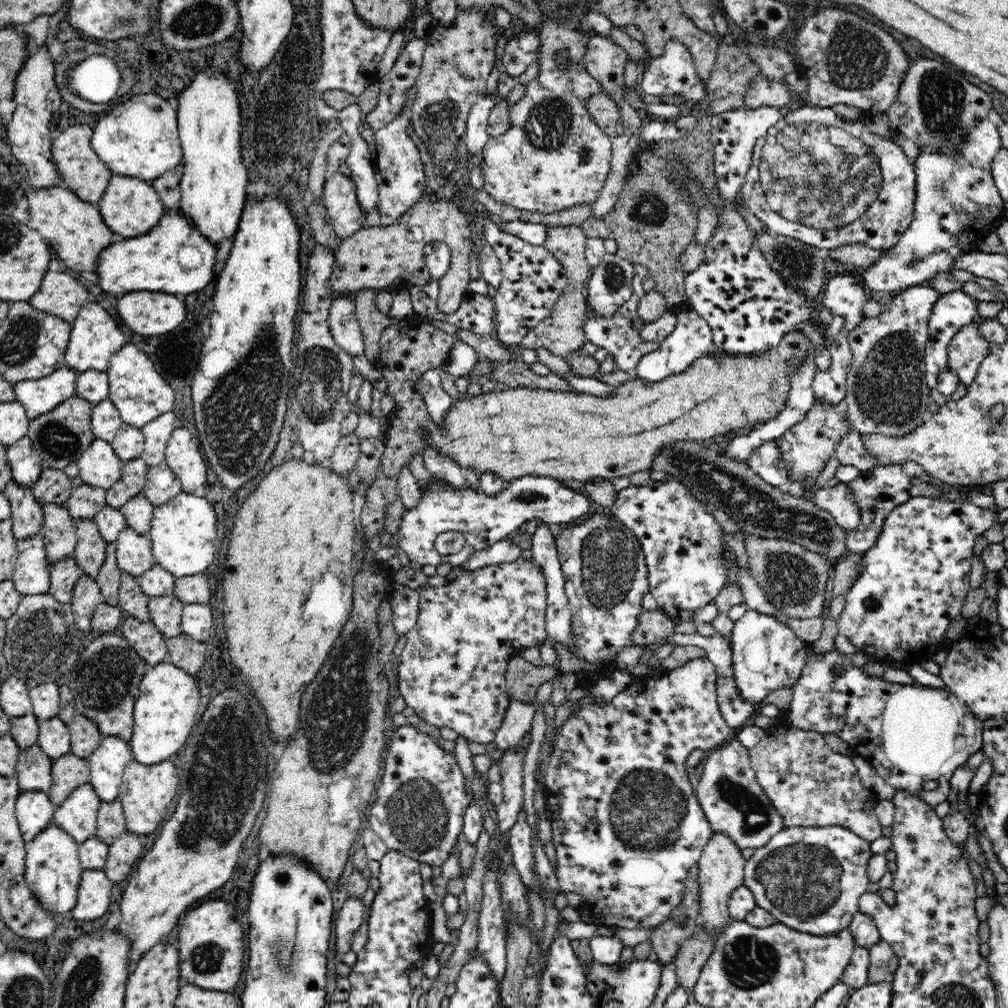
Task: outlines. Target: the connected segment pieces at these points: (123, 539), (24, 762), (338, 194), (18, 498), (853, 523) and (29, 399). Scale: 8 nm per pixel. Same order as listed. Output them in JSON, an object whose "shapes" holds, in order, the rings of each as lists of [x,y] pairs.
{"shapes":[[[[126,528],[115,540],[116,562],[122,572],[139,577],[155,564],[152,543],[148,535],[141,536],[132,528]]],[[[38,745],[22,750],[16,766],[21,792],[48,792],[53,784],[51,758]]],[[[338,172],[327,178],[323,187],[320,203],[325,207],[329,223],[339,240],[366,226],[366,214],[360,208],[356,185],[351,177]]],[[[12,479],[3,492],[10,501],[12,529],[16,540],[41,534],[43,506],[34,499],[32,489]]],[[[838,482],[835,487],[816,488],[812,501],[820,510],[830,513],[844,530],[856,528],[862,520],[847,483]]],[[[62,367],[51,372],[49,376],[40,378],[40,380],[22,380],[13,386],[16,394],[15,400],[22,403],[29,419],[46,414],[46,412],[50,412],[50,409],[56,408],[63,400],[75,395],[79,373],[70,367]]]]}

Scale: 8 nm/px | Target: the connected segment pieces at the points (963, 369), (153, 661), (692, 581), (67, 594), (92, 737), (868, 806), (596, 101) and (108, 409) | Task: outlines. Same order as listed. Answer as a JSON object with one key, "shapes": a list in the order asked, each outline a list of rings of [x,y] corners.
{"shapes":[[[[975,320],[960,328],[947,348],[947,368],[952,369],[966,387],[973,384],[982,360],[990,354],[990,341],[980,333],[978,322]]],[[[127,617],[122,624],[122,637],[126,638],[128,645],[138,652],[149,668],[168,661],[167,644],[152,622]]],[[[668,478],[666,481],[651,480],[646,484],[632,485],[618,491],[608,510],[638,541],[648,565],[648,588],[660,609],[667,613],[676,625],[686,620],[693,625],[694,610],[714,602],[718,592],[727,585],[724,569],[722,527],[703,503],[686,485]]],[[[74,555],[56,561],[48,571],[50,571],[50,590],[48,590],[48,593],[56,598],[58,602],[70,603],[74,586],[78,582],[78,578],[84,573],[78,567]]],[[[77,714],[68,726],[71,735],[71,754],[86,759],[98,749],[103,738],[97,725],[82,714]]],[[[791,724],[778,726],[769,730],[769,737],[762,740],[754,749],[749,750],[751,767],[755,770],[755,778],[763,792],[770,798],[770,802],[776,811],[784,819],[784,827],[825,827],[830,825],[842,825],[850,829],[854,834],[861,836],[871,843],[882,837],[879,818],[875,813],[875,796],[866,790],[858,776],[858,769],[852,762],[850,755],[836,754],[828,746],[824,736],[804,731]]],[[[594,94],[586,100],[586,109],[592,120],[612,138],[624,134],[624,127],[621,126],[620,107],[614,99],[608,95]]],[[[108,397],[93,406],[90,426],[94,438],[111,443],[122,425],[122,417],[116,405]]]]}

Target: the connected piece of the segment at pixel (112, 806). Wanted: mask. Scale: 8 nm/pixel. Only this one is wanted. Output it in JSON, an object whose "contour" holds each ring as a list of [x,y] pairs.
{"contour":[[[120,799],[112,802],[101,801],[97,814],[95,836],[107,845],[111,845],[115,838],[126,831],[126,819]]]}

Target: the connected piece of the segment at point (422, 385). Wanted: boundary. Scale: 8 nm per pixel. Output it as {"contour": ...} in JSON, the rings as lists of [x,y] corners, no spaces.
{"contour":[[[435,368],[422,374],[415,390],[423,398],[426,409],[432,417],[432,421],[443,427],[443,420],[447,410],[453,403],[453,398],[442,389],[442,376],[440,370]]]}

